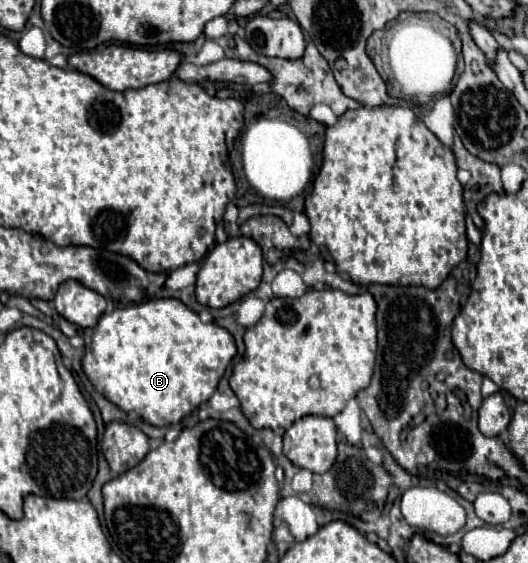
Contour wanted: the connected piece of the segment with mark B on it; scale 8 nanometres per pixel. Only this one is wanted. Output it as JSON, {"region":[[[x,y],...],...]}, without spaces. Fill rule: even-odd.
{"region":[[[149,299],[103,313],[97,327],[87,331],[81,365],[87,379],[105,399],[125,413],[135,411],[147,423],[163,427],[179,423],[193,409],[197,409],[201,401],[209,401],[235,353],[237,347],[229,331],[215,323],[203,323],[199,315],[185,307],[179,299]]]}

